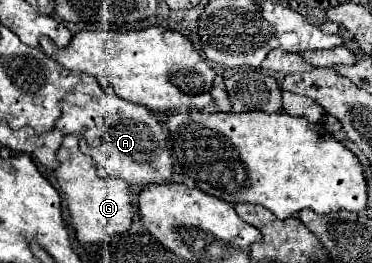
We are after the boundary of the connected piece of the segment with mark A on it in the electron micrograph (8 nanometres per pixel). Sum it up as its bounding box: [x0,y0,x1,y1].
[57,73,173,185]

